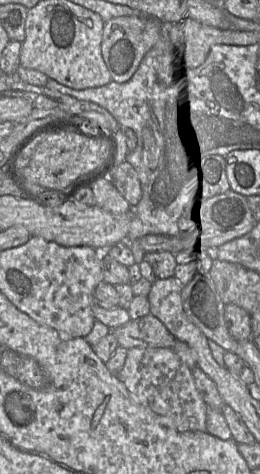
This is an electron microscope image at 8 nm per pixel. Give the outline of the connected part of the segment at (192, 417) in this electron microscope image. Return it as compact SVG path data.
M133 347L118 375L131 395L179 432L206 431L207 404L196 389L191 369L171 348Z

